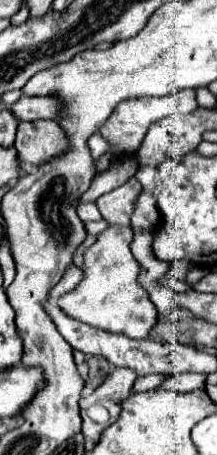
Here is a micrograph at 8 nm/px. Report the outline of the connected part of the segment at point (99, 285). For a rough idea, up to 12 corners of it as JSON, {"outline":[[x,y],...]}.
{"outline":[[130,227],[84,253],[84,281],[58,299],[72,319],[146,339],[156,309],[138,285]]}

